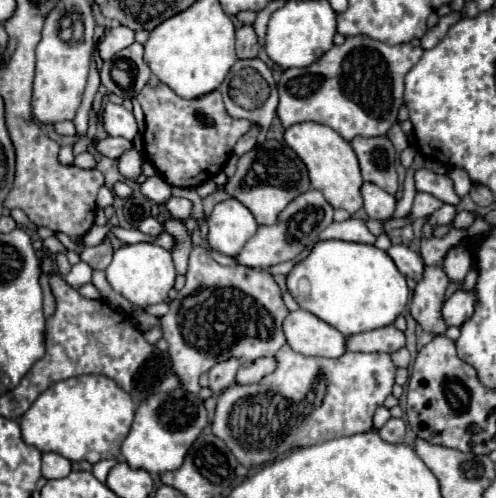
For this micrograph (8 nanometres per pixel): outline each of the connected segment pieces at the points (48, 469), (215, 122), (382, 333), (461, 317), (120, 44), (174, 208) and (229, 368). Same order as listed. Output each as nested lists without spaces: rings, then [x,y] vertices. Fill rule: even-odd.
[[[42,454],[42,476],[44,478],[64,478],[70,474],[70,462],[60,454]]]
[[[146,84],[136,100],[144,110],[144,156],[154,164],[158,174],[180,188],[198,188],[224,170],[234,144],[250,130],[248,120],[228,116],[220,90],[212,90],[200,98],[180,98],[166,84]]]
[[[384,326],[372,332],[362,332],[348,336],[348,350],[350,352],[386,352],[392,354],[406,344],[406,338],[394,326]]]
[[[456,290],[442,308],[442,316],[448,326],[462,326],[474,312],[476,290]]]
[[[118,24],[110,32],[106,32],[106,36],[98,42],[98,54],[102,60],[110,60],[116,52],[124,50],[132,42],[134,42],[134,32]]]
[[[170,198],[170,200],[166,202],[166,208],[168,208],[168,212],[170,212],[174,218],[186,220],[186,218],[190,218],[192,202],[186,200],[186,198]]]
[[[230,356],[228,360],[222,360],[220,364],[212,366],[208,370],[208,378],[210,378],[210,388],[214,394],[220,394],[224,388],[232,386],[236,380],[236,372],[240,368],[240,360],[236,360],[236,356]]]

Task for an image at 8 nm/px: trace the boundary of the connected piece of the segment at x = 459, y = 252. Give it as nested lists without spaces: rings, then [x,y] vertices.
[[[452,246],[446,254],[446,260],[444,260],[444,272],[448,274],[450,280],[454,282],[460,282],[464,280],[468,268],[472,266],[472,256],[468,252],[468,248],[464,246]]]

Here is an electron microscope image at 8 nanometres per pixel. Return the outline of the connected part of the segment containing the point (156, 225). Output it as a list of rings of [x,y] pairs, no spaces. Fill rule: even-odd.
[[[146,218],[146,220],[142,220],[140,224],[138,224],[138,230],[142,230],[142,232],[146,232],[146,234],[152,234],[152,236],[156,236],[156,234],[160,234],[160,230],[162,230],[162,226],[160,226],[160,222],[156,220],[156,218]]]

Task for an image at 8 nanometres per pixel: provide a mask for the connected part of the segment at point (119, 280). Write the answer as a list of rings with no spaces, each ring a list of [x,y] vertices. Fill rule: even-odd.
[[[122,244],[106,268],[106,278],[110,286],[122,294],[126,300],[130,300],[136,306],[150,306],[164,302],[168,298],[168,290],[174,286],[176,280],[176,270],[174,262],[170,258],[170,252],[154,246],[154,244]]]

